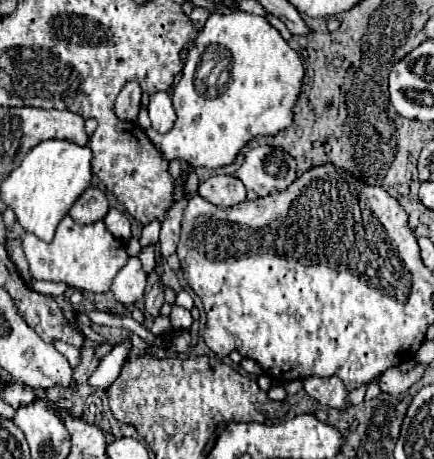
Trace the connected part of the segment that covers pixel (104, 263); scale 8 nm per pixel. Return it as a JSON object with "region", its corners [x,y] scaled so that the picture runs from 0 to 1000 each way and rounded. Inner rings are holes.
{"region":[[[152,468],[129,499],[124,525],[106,529],[78,508],[60,508],[51,525],[74,603],[120,617],[152,617],[166,630],[203,638],[249,638],[263,599],[295,569],[286,529],[244,499],[240,481],[221,481],[212,490],[180,490],[161,468]]]}

